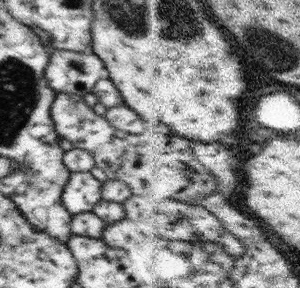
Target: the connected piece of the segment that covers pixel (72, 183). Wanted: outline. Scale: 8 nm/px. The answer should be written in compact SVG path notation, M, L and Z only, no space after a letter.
M70 172L63 190L62 204L72 216L92 212L101 200L102 183L91 172Z

